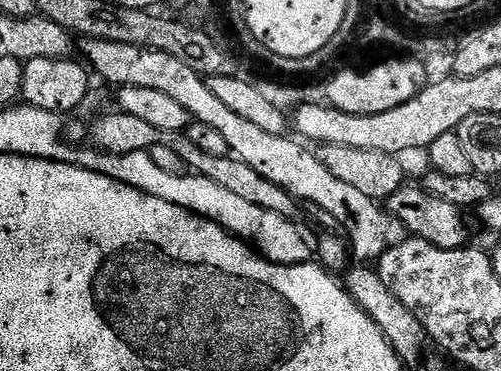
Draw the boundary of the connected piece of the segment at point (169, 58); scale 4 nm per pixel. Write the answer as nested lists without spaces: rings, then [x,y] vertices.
[[[100,37],[84,40],[82,44],[82,60],[90,66],[93,73],[95,68],[96,78],[104,77],[114,87],[150,87],[152,91],[169,95],[169,99],[185,107],[191,118],[205,123],[205,127],[213,127],[213,131],[221,135],[230,156],[257,171],[263,179],[283,188],[296,202],[308,201],[321,212],[328,213],[344,229],[342,232],[349,242],[350,256],[359,260],[356,262],[378,262],[383,252],[389,248],[387,229],[383,226],[384,210],[377,202],[369,199],[369,195],[364,195],[362,191],[356,191],[349,183],[336,179],[325,168],[325,163],[321,163],[318,152],[311,150],[310,153],[307,150],[310,148],[302,140],[291,135],[269,135],[269,131],[241,119],[241,115],[236,115],[232,109],[225,107],[225,103],[221,103],[221,99],[209,91],[203,74],[193,71],[189,63],[181,63],[181,59],[160,49],[148,49],[146,45],[113,43]]]

